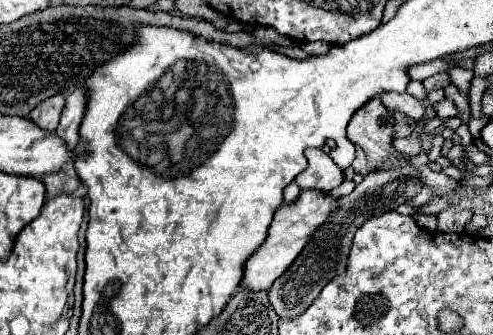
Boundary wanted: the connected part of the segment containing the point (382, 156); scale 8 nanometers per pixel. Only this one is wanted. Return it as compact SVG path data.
M371 98L367 106L361 106L353 114L347 126L347 138L367 152L371 170L395 164L395 160L399 160L393 148L393 122L389 120L391 114L381 100Z

